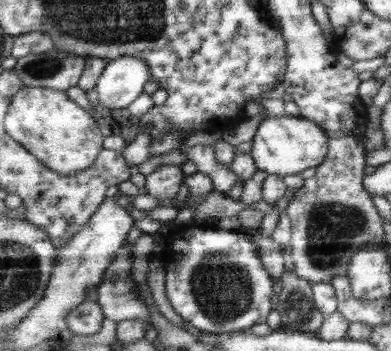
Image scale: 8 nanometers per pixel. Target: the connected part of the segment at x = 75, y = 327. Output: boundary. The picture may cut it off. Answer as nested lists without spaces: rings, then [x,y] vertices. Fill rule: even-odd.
[[[87,300],[74,308],[66,322],[74,335],[94,335],[100,332],[105,319],[99,303]]]

